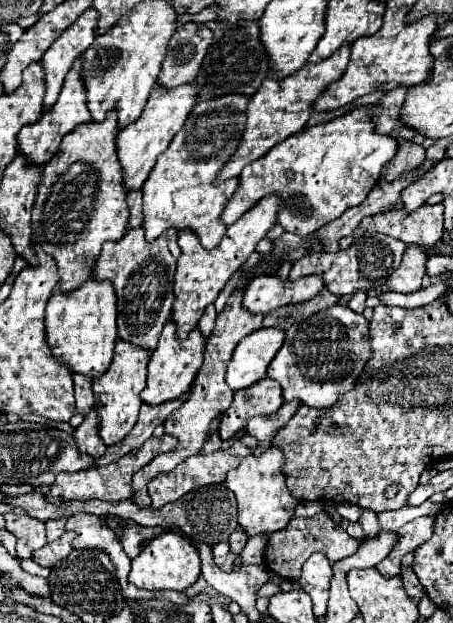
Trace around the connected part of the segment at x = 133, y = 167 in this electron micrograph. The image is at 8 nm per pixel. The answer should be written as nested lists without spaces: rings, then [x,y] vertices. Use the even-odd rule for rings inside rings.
[[[195,83],[179,85],[175,89],[155,85],[151,89],[151,95],[143,107],[141,117],[137,121],[129,123],[127,127],[123,127],[117,135],[117,151],[119,151],[119,161],[123,163],[123,171],[125,171],[123,181],[125,181],[127,191],[139,189],[145,183],[145,179],[149,177],[151,169],[157,163],[157,157],[169,147],[171,139],[183,127],[187,115],[195,107],[195,103],[197,103],[195,101]]]

